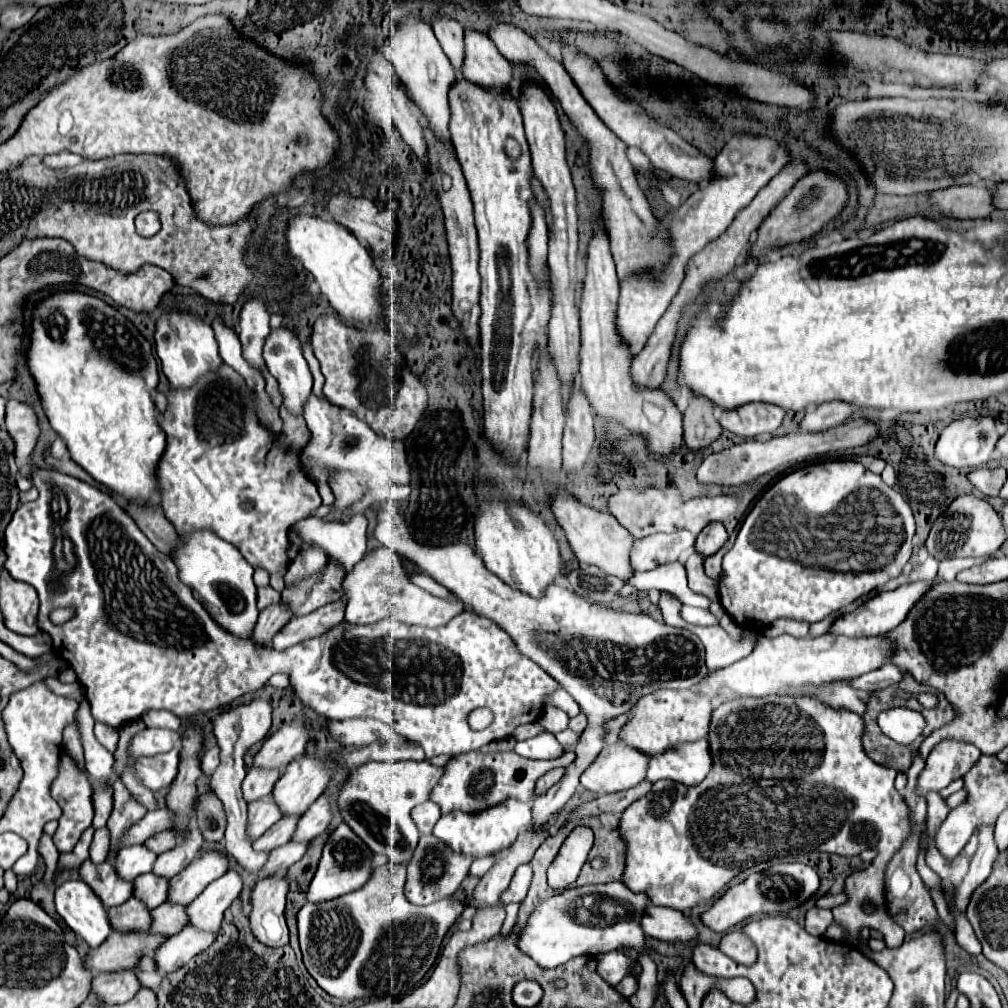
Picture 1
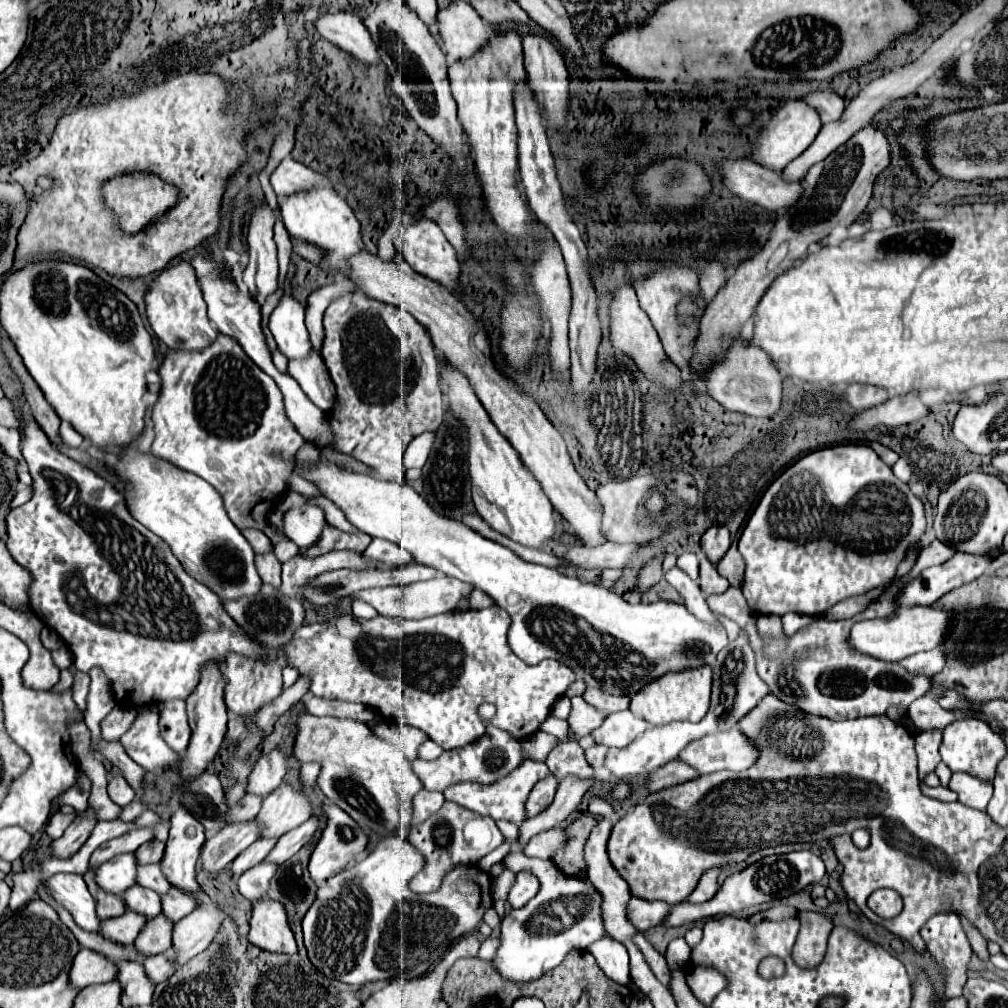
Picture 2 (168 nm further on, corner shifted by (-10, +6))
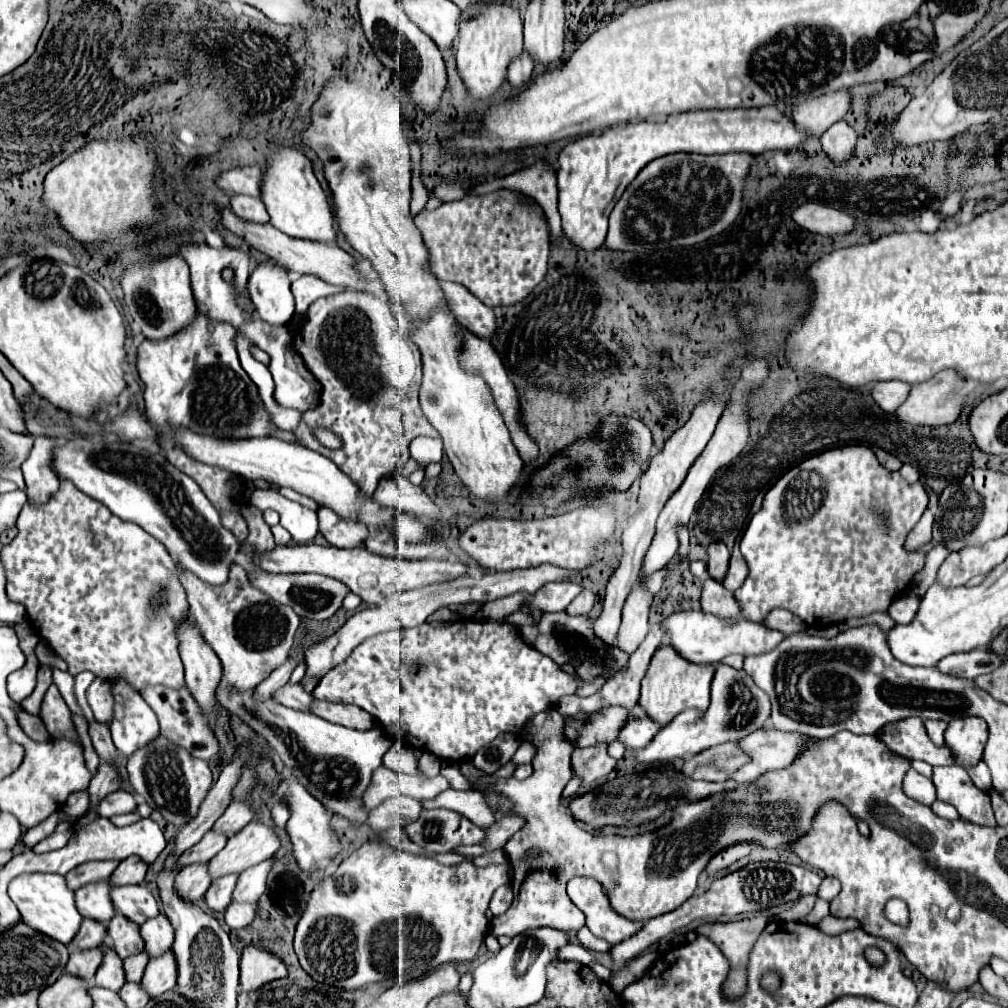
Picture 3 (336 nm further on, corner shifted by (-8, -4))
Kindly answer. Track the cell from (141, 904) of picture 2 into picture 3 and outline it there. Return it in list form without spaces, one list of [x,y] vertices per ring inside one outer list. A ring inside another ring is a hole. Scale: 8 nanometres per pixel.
[[[118,914],[108,922],[106,932],[112,940],[116,954],[122,960],[128,956],[140,954],[144,950],[144,942],[142,942],[142,936],[138,936],[138,930],[140,930],[138,926],[134,926],[132,922],[126,922],[126,918],[122,918]]]

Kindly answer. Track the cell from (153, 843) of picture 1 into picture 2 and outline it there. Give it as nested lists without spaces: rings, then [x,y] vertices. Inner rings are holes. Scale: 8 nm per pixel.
[[[152,840],[152,842],[148,842],[148,844],[142,844],[142,846],[136,850],[136,856],[138,856],[140,864],[160,862],[162,856],[164,856],[164,848],[166,848],[166,842]]]

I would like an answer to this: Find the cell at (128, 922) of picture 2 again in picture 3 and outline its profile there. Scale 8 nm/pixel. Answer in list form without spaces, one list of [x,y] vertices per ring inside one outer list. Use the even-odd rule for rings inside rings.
[[[94,948],[94,950],[72,950],[70,952],[70,960],[66,964],[66,974],[70,976],[78,976],[86,982],[92,980],[92,976],[96,974],[98,966],[102,962],[102,952],[100,948]]]

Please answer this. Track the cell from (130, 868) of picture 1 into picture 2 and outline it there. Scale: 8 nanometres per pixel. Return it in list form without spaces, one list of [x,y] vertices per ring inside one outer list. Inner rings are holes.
[[[134,852],[114,856],[112,860],[96,868],[96,882],[106,892],[120,896],[126,888],[136,884],[136,868],[138,868],[138,860]]]

